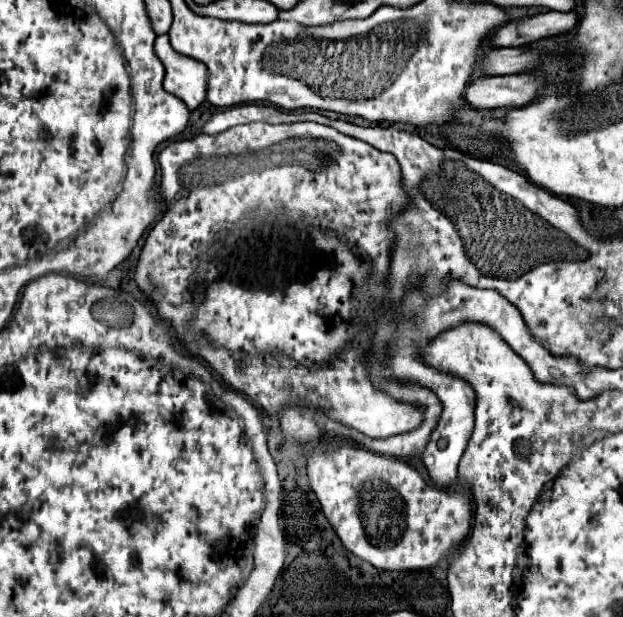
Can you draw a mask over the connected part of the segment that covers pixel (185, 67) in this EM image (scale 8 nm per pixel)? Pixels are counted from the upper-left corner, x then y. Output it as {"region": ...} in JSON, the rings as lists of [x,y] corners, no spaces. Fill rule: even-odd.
{"region":[[[157,36],[155,54],[165,66],[163,86],[169,94],[177,96],[187,104],[189,110],[195,110],[205,100],[207,86],[207,68],[189,56],[181,56],[169,44],[169,36]]]}

